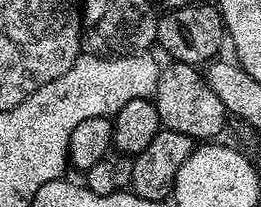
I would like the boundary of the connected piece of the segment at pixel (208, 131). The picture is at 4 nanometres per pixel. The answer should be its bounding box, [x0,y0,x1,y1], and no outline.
[153,60,229,140]

